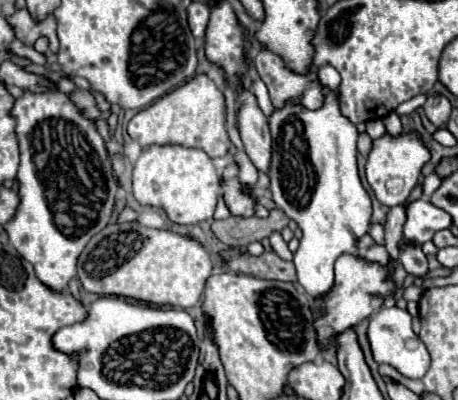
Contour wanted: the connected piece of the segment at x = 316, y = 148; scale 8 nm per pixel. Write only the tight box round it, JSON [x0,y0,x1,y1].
[268,67,372,299]

